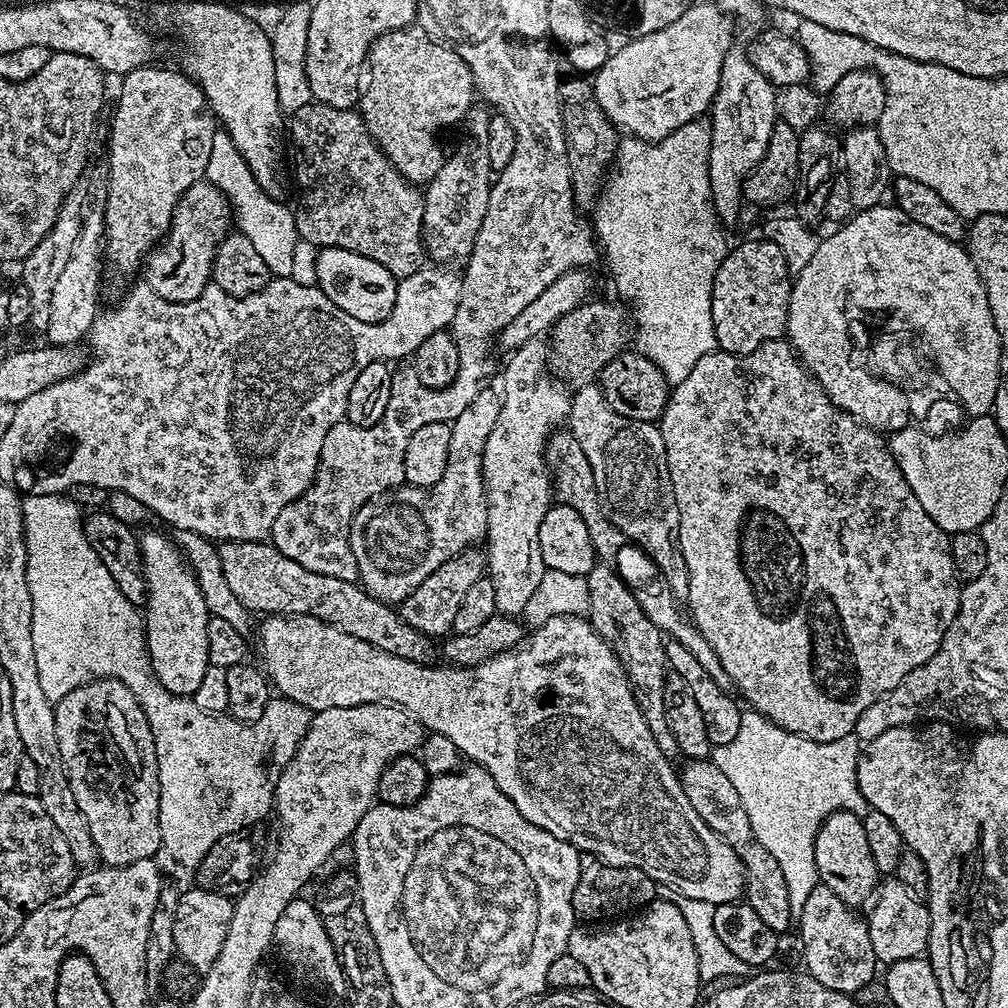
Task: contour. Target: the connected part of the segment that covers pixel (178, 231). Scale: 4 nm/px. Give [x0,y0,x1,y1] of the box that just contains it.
[142,179,233,302]

